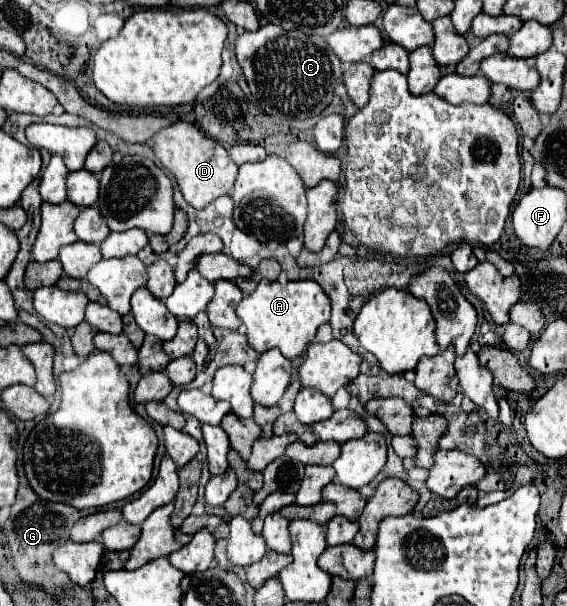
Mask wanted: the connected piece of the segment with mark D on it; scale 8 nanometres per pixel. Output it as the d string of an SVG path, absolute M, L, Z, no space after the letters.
M177 122L159 130L153 138L153 152L177 178L185 200L193 208L205 208L215 198L229 194L237 178L237 164L229 158L229 152L219 142L213 142L213 138L201 134L189 122Z

